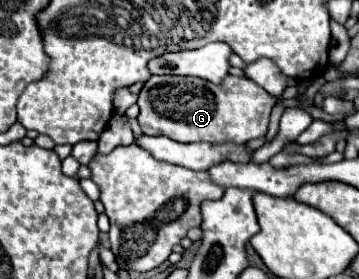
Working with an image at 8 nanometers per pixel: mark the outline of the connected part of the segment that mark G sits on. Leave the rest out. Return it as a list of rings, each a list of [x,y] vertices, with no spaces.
[[[152,75],[142,91],[138,93],[138,107],[140,107],[140,115],[138,115],[138,123],[142,133],[146,135],[166,135],[174,141],[180,143],[200,143],[200,141],[208,141],[208,143],[236,143],[242,145],[250,139],[258,139],[264,137],[268,131],[268,119],[270,119],[270,111],[274,107],[276,99],[272,95],[268,95],[260,85],[252,83],[250,79],[242,79],[242,77],[226,77],[224,83],[214,85],[208,83],[204,79],[198,77],[178,77],[178,75]]]

